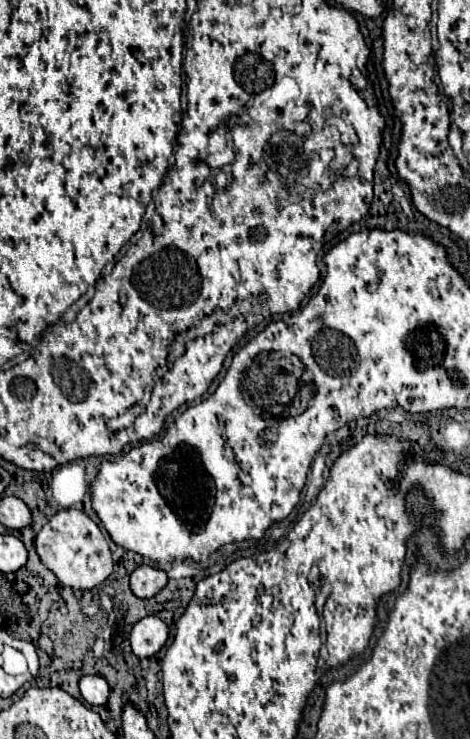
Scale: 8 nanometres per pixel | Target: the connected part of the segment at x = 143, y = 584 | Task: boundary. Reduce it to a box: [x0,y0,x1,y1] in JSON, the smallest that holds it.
[131,565,167,599]

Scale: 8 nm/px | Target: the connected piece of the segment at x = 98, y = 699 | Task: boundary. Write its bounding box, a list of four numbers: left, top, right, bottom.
[79,675,109,705]

